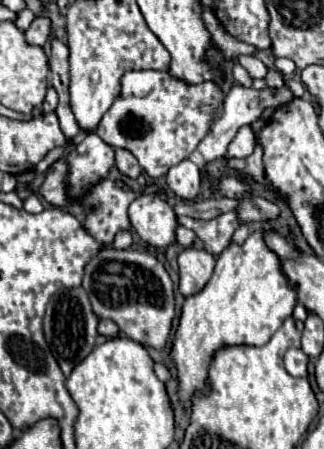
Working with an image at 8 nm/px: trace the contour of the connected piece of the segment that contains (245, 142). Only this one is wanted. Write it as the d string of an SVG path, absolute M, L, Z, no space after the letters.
M241 127L239 133L233 137L233 141L229 144L225 155L243 159L243 157L251 155L253 149L255 149L255 135L253 135L251 127Z

